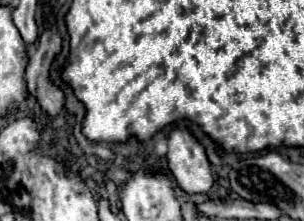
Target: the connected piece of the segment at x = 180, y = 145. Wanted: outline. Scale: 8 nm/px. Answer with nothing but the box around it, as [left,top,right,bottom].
[166,130,214,194]

